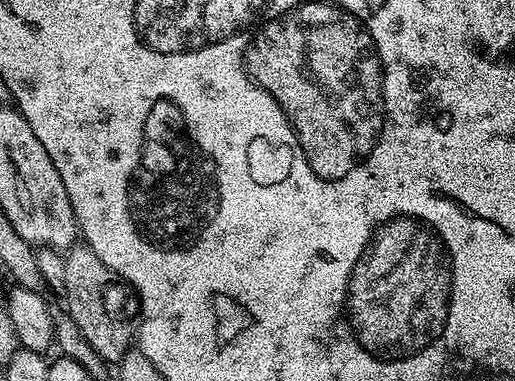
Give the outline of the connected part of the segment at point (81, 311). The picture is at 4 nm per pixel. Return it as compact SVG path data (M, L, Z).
M76 244L64 254L66 264L66 288L62 291L62 302L68 311L68 315L78 324L78 332L86 336L86 344L94 348L94 352L109 364L119 364L128 353L134 342L134 334L128 331L128 326L120 318L115 318L108 311L108 306L104 303L104 293L108 290L108 285L114 282L112 269L86 244Z

